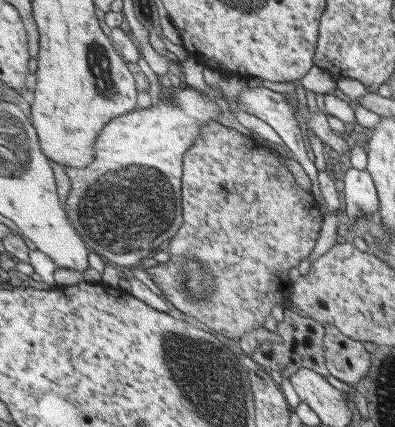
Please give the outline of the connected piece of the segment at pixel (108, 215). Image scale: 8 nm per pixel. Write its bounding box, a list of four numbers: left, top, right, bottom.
[64,87,221,268]

